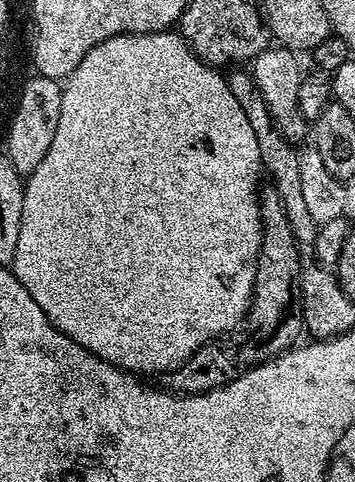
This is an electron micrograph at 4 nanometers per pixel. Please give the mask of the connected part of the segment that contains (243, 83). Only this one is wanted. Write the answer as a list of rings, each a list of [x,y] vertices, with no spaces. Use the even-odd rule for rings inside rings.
[[[232,68],[226,74],[230,84],[230,92],[238,100],[238,105],[246,112],[246,120],[250,120],[250,128],[254,128],[254,137],[258,139],[258,156],[265,175],[272,174],[271,189],[278,192],[282,200],[282,208],[286,212],[286,220],[290,220],[290,232],[294,232],[294,240],[299,244],[303,257],[311,257],[314,252],[313,244],[316,240],[318,223],[302,197],[302,172],[300,171],[300,156],[297,147],[276,126],[275,120],[266,108],[266,100],[262,100],[262,92],[253,80],[251,73],[244,68]]]

